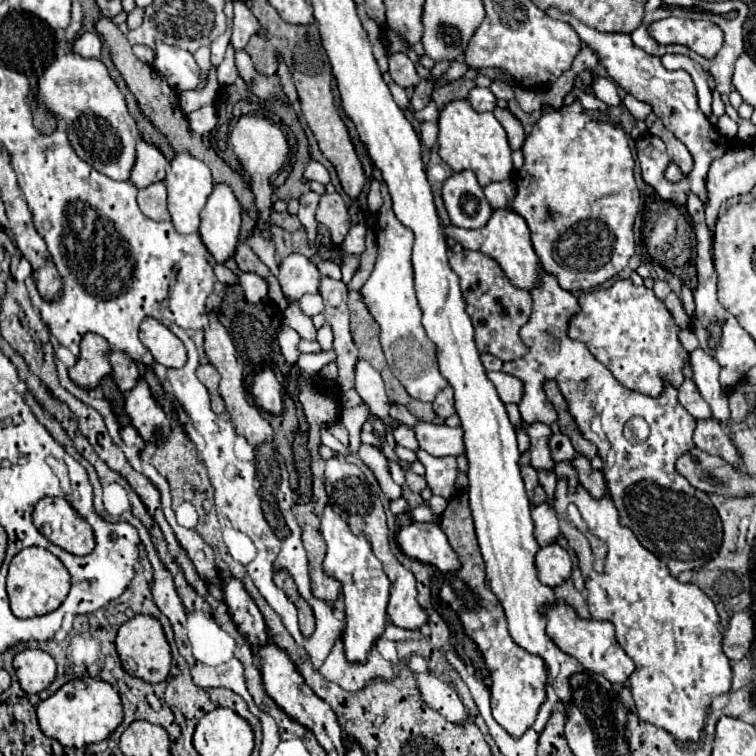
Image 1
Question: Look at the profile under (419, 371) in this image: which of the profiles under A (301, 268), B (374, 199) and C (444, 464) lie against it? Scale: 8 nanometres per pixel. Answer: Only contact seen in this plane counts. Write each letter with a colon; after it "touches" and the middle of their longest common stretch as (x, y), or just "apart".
A: apart
B: touches (382, 199)
C: apart

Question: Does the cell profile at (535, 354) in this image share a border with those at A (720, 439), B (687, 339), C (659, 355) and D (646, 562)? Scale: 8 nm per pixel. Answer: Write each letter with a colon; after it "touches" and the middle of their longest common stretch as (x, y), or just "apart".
A: touches (693, 434)
B: apart
C: touches (605, 365)
D: touches (637, 537)

